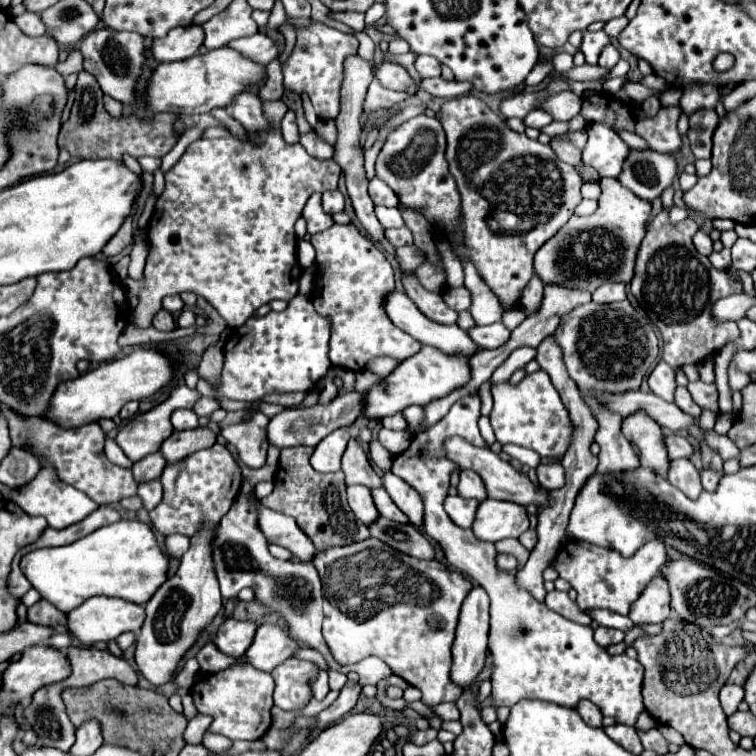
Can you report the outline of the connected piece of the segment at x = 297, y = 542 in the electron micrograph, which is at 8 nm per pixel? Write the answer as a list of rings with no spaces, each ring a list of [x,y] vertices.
[[[257,502],[257,510],[259,510],[259,528],[263,528],[263,534],[267,536],[269,542],[287,548],[301,562],[313,560],[317,550],[313,542],[301,532],[301,528],[297,528],[293,518],[273,512],[259,502]]]

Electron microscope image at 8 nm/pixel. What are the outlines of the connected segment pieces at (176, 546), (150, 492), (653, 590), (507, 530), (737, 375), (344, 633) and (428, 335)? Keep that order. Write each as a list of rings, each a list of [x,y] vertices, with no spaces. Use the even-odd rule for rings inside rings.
[[[167,536],[167,540],[165,540],[167,554],[171,554],[175,558],[183,556],[187,548],[189,548],[189,538],[185,538],[185,536]]]
[[[159,480],[143,482],[143,484],[139,484],[139,492],[137,494],[143,500],[145,508],[153,510],[161,502],[161,482]]]
[[[655,576],[655,580],[649,582],[649,588],[645,588],[645,592],[635,600],[629,618],[635,624],[661,624],[669,614],[669,590],[665,588],[665,580]]]
[[[489,498],[479,504],[475,522],[471,526],[475,538],[485,542],[519,538],[527,528],[529,528],[529,518],[521,504],[489,500]]]
[[[731,360],[731,362],[729,362],[729,384],[731,384],[731,388],[733,388],[733,390],[743,390],[745,384],[749,384],[749,382],[751,382],[749,374],[739,372],[739,370],[735,368],[735,362]]]
[[[369,538],[369,540],[363,540],[361,544],[351,544],[351,546],[341,546],[341,548],[329,548],[329,552],[319,552],[317,554],[317,560],[313,560],[313,566],[317,568],[319,576],[323,578],[323,594],[325,594],[325,604],[323,604],[324,620],[322,624],[322,633],[335,656],[335,660],[339,664],[355,664],[367,656],[377,656],[381,660],[385,660],[391,668],[393,668],[393,674],[401,676],[403,680],[407,680],[411,686],[419,688],[423,692],[423,702],[427,706],[433,706],[433,704],[441,704],[441,702],[455,702],[459,696],[461,696],[461,688],[457,688],[455,684],[449,684],[449,668],[451,668],[451,646],[453,646],[453,640],[455,640],[455,628],[457,628],[457,620],[459,620],[459,610],[461,610],[461,604],[465,600],[465,596],[469,594],[469,590],[473,588],[473,584],[457,570],[449,570],[445,564],[437,562],[437,560],[419,560],[419,558],[413,558],[413,556],[407,556],[403,552],[395,552],[393,548],[389,548],[387,544],[381,544],[381,540],[377,538]],[[415,582],[429,582],[431,584],[431,594],[429,598],[425,598],[423,604],[419,602],[405,602],[405,594],[415,594]]]
[[[399,288],[391,290],[385,296],[383,308],[397,328],[407,332],[421,344],[435,346],[445,354],[473,356],[473,352],[479,352],[479,348],[473,344],[473,340],[469,340],[465,330],[461,330],[457,324],[443,326],[433,320],[427,320],[427,316],[421,314],[409,300],[409,296]]]

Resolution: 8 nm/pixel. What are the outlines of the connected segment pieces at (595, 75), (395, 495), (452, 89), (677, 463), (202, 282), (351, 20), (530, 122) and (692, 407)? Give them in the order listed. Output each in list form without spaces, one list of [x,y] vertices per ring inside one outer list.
[[[583,64],[583,66],[573,66],[571,70],[563,72],[561,76],[565,78],[571,78],[571,80],[599,80],[601,76],[605,76],[609,70],[603,70],[599,66],[589,66],[589,64]]]
[[[391,472],[383,474],[383,486],[389,492],[391,500],[397,504],[397,508],[409,518],[409,522],[421,528],[423,526],[423,500],[415,492],[415,488],[409,488],[409,484],[405,484],[401,478],[397,478]]]
[[[425,78],[419,84],[419,90],[429,92],[431,96],[441,96],[441,98],[457,98],[463,94],[469,94],[473,84],[469,82],[459,82],[459,80],[445,80],[445,78]]]
[[[679,458],[679,460],[671,460],[669,464],[669,474],[667,480],[671,484],[675,484],[681,492],[685,492],[689,498],[697,498],[701,494],[701,480],[699,480],[699,472],[697,468],[691,464],[689,458]]]
[[[281,100],[265,102],[265,116],[271,122],[271,130],[263,146],[253,146],[235,138],[201,138],[189,144],[177,164],[165,172],[165,190],[157,198],[153,210],[155,218],[149,220],[147,228],[151,250],[143,280],[123,280],[127,296],[139,298],[133,326],[149,328],[153,316],[161,310],[161,300],[169,294],[195,292],[221,314],[229,328],[239,328],[263,304],[269,304],[271,300],[291,300],[299,292],[301,270],[295,260],[295,220],[301,216],[307,198],[317,188],[337,188],[341,168],[335,160],[317,160],[309,156],[301,144],[285,144],[279,128],[285,112],[287,106]]]
[[[329,12],[329,18],[339,20],[357,32],[365,30],[365,16],[361,12]]]
[[[541,110],[529,112],[529,114],[523,118],[523,124],[525,124],[527,128],[543,128],[543,126],[547,126],[549,122],[551,122],[551,116],[545,114],[545,112],[541,112]]]
[[[677,388],[677,390],[675,390],[675,404],[677,404],[683,412],[687,412],[687,414],[691,414],[691,416],[701,416],[701,408],[693,402],[693,398],[691,398],[691,394],[689,394],[687,388]]]

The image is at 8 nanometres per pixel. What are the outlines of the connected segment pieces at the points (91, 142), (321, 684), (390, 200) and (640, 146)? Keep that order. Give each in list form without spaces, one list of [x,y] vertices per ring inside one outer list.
[[[83,70],[83,72],[79,72],[77,74],[77,84],[75,84],[75,92],[73,92],[75,96],[73,96],[73,108],[71,108],[71,116],[69,116],[69,120],[67,122],[63,122],[63,126],[61,126],[61,132],[59,132],[59,148],[65,148],[71,156],[77,156],[77,158],[87,158],[87,160],[95,160],[95,158],[117,158],[117,160],[121,160],[121,156],[127,152],[127,154],[131,154],[133,158],[139,158],[139,156],[155,156],[155,158],[163,158],[173,146],[175,146],[175,142],[177,142],[177,136],[175,136],[175,132],[173,132],[173,122],[175,122],[175,118],[179,118],[179,116],[175,116],[175,114],[155,114],[155,116],[151,116],[151,120],[115,120],[113,116],[109,116],[109,112],[103,108],[103,90],[99,88],[99,84],[97,84],[97,80],[95,80],[95,76],[93,74],[89,74],[87,70]]]
[[[319,672],[319,678],[313,682],[313,696],[317,700],[323,700],[327,696],[327,692],[330,691],[329,684],[327,684],[327,672]]]
[[[373,178],[373,180],[369,182],[369,196],[371,196],[373,204],[383,204],[383,206],[389,206],[389,208],[399,204],[395,192],[393,192],[385,182],[381,182],[381,180],[377,180],[377,178]]]
[[[617,132],[619,136],[621,136],[621,140],[625,142],[625,144],[629,144],[629,148],[635,148],[635,150],[647,150],[649,146],[645,146],[645,140],[641,140],[635,132]]]

